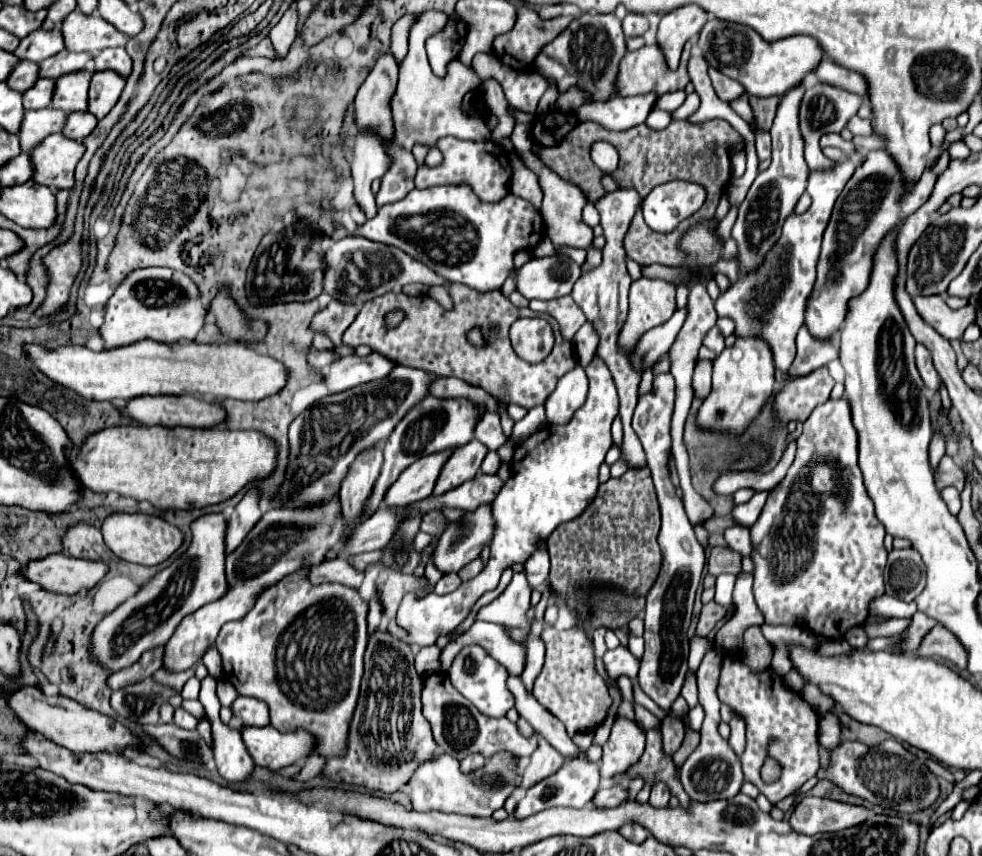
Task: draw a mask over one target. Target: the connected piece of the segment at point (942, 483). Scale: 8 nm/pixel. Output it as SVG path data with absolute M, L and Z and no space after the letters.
M945 455L941 461L939 461L939 467L935 469L935 485L937 489L945 489L949 485L953 485L957 491L963 489L963 483L965 483L965 473L963 469L955 463L953 457Z

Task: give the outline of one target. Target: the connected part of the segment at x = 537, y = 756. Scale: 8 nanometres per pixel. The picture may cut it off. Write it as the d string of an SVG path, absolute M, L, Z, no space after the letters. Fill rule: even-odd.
M541 737L537 751L531 755L531 761L529 761L527 769L523 771L521 787L529 789L531 785L539 783L541 779L553 775L553 773L563 765L563 761L565 761L565 757L559 755L559 751L555 751L555 747L551 747L551 745Z

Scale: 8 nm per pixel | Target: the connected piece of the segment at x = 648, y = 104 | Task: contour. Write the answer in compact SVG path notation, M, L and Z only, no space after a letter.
M637 95L637 97L615 97L607 103L589 103L581 105L575 113L583 121L597 121L605 129L625 131L647 119L657 95Z

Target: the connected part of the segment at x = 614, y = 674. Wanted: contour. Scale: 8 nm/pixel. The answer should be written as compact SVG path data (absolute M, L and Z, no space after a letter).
M621 645L613 651L607 651L603 657L603 663L605 663L605 671L607 671L609 679L615 683L621 675L635 677L640 668L640 660L635 659L631 655L631 651L627 647L621 647Z

